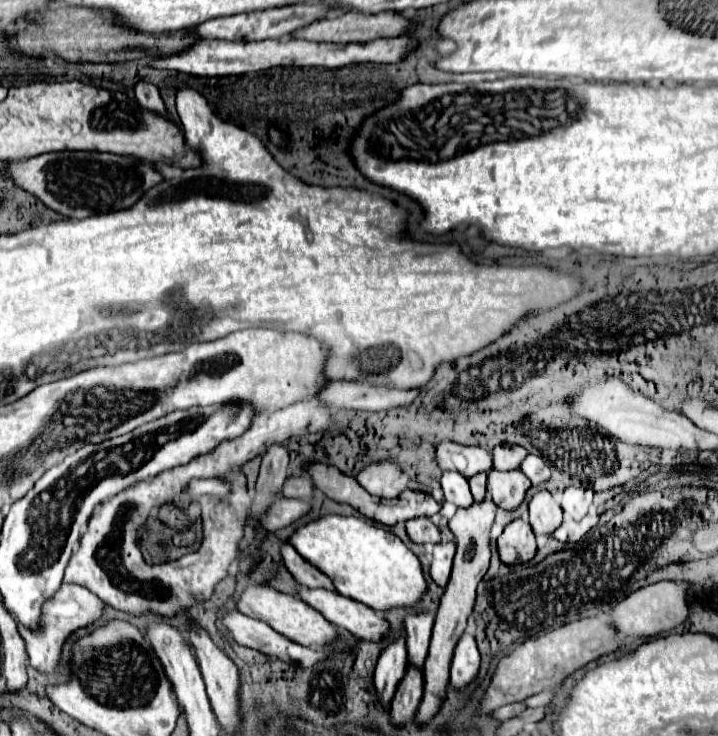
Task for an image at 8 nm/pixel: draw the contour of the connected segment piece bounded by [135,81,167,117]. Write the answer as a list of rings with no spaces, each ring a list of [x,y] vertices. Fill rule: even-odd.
[[[139,81],[135,83],[135,97],[137,97],[137,103],[149,111],[155,111],[155,113],[161,113],[167,117],[167,111],[165,111],[165,105],[161,101],[161,95],[159,95],[159,89],[153,85],[153,83],[145,83],[145,81]]]

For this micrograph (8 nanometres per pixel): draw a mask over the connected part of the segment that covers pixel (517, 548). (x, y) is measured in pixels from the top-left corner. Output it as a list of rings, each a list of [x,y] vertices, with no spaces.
[[[523,519],[511,521],[505,527],[503,535],[497,539],[497,551],[499,551],[499,557],[505,565],[531,561],[537,551],[531,525]]]

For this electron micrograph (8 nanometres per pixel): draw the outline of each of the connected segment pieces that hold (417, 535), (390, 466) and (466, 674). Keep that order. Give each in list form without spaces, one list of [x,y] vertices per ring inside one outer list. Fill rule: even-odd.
[[[411,519],[405,523],[407,535],[413,543],[439,543],[439,529],[431,523],[431,519]]]
[[[389,459],[389,461],[381,461],[381,463],[369,463],[365,465],[357,475],[357,483],[361,487],[365,487],[371,495],[383,497],[383,499],[391,499],[397,497],[401,491],[395,487],[395,481],[403,475],[401,467]]]
[[[463,633],[461,641],[455,647],[453,663],[451,663],[451,685],[455,691],[467,687],[475,681],[479,673],[479,651],[475,645],[475,637]]]

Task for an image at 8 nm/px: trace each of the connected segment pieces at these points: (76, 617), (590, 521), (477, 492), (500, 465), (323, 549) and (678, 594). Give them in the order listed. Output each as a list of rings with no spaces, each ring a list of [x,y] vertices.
[[[63,583],[61,589],[55,593],[55,597],[51,597],[43,603],[43,617],[41,617],[39,631],[29,631],[23,625],[19,625],[19,633],[27,643],[31,667],[37,669],[39,673],[55,673],[59,659],[61,659],[61,649],[63,649],[63,643],[67,641],[67,637],[71,633],[75,633],[77,629],[83,629],[83,627],[89,627],[91,623],[95,623],[103,615],[103,607],[105,607],[105,603],[97,595],[93,595],[89,589],[85,589],[81,585]]]
[[[589,513],[583,521],[563,521],[561,527],[553,533],[555,539],[559,539],[561,543],[577,543],[583,535],[589,533],[589,529],[593,529],[597,525],[595,521],[595,513]]]
[[[479,473],[475,475],[473,479],[469,479],[469,485],[471,485],[471,493],[475,497],[475,501],[483,501],[485,499],[485,483],[487,483],[487,475],[485,473]]]
[[[499,445],[493,449],[493,467],[499,471],[513,471],[521,467],[521,461],[527,457],[527,449],[517,445]]]
[[[327,515],[299,527],[291,537],[291,545],[303,559],[321,569],[341,595],[365,603],[375,611],[413,607],[427,591],[427,581],[415,553],[397,535],[377,523],[357,517]]]
[[[659,581],[647,587],[641,587],[637,591],[633,591],[627,599],[623,599],[621,603],[615,605],[613,611],[609,611],[609,623],[613,623],[619,633],[623,637],[631,637],[631,635],[659,635],[665,631],[671,631],[675,627],[679,627],[681,623],[687,621],[689,617],[689,591],[693,589],[693,585],[689,583],[677,583],[677,581]]]

